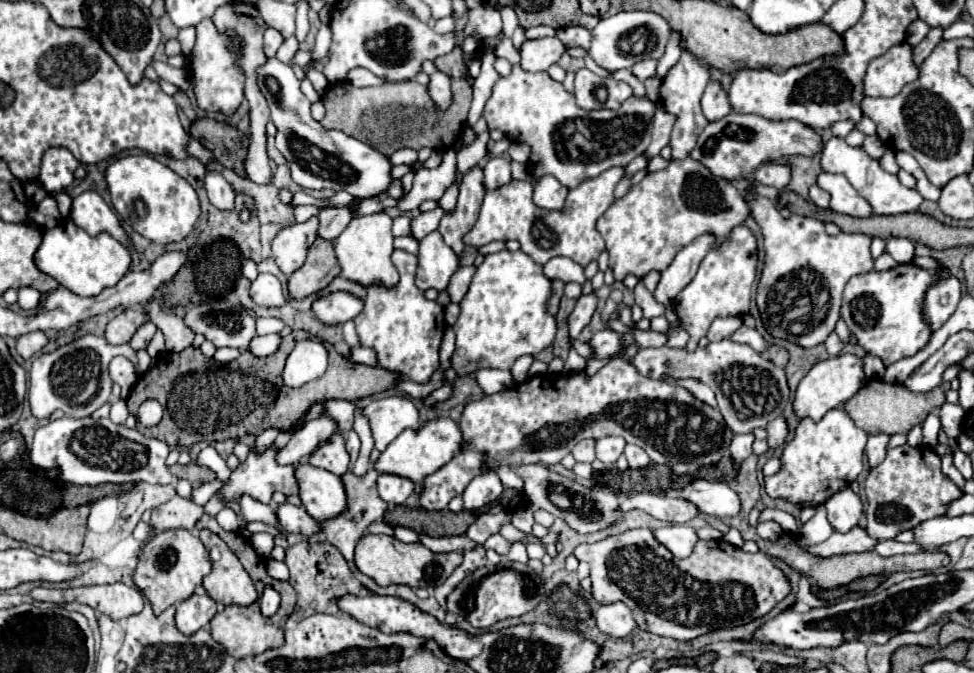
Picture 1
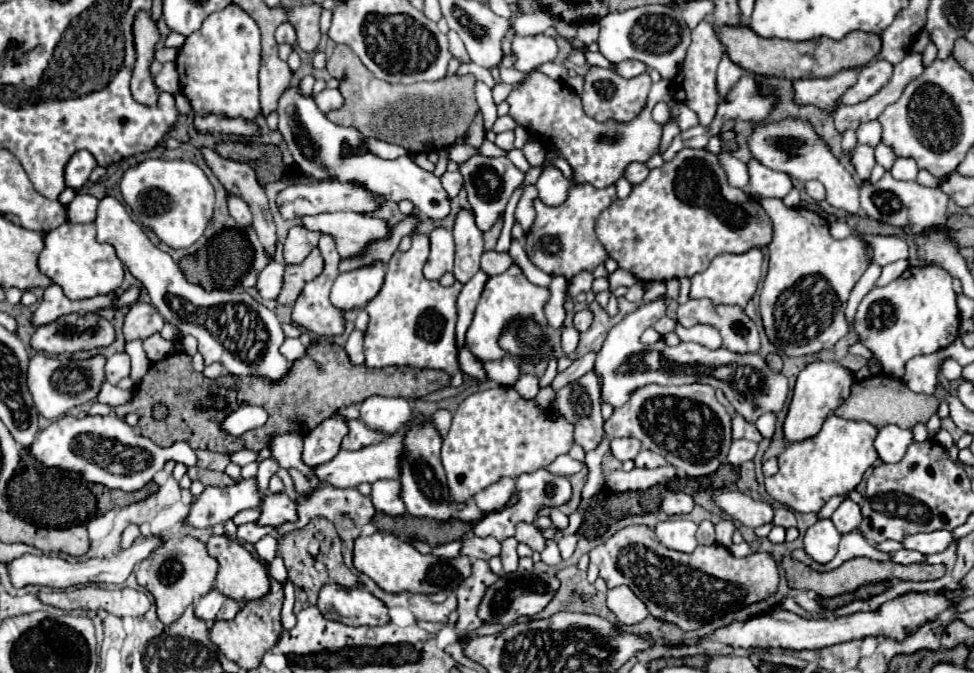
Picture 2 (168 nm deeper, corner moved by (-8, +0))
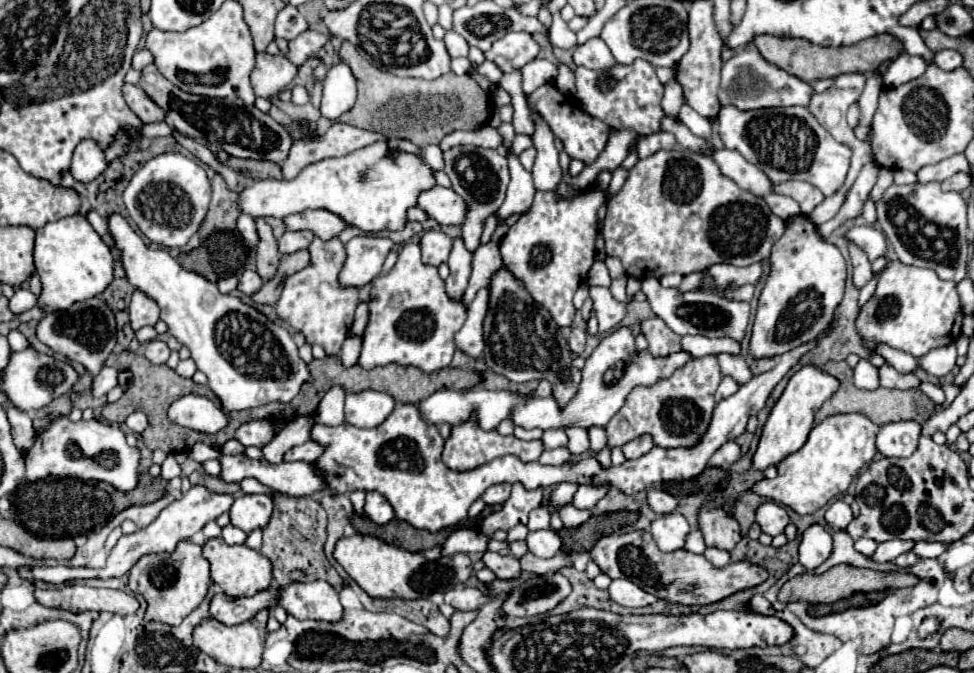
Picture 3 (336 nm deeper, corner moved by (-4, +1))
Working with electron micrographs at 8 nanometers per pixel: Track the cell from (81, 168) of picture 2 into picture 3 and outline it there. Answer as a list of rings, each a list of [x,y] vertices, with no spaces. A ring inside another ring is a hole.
[[[83,140],[77,144],[73,158],[71,158],[71,168],[69,168],[69,172],[73,174],[77,182],[95,180],[105,168],[107,164],[103,158],[103,150],[95,142]]]

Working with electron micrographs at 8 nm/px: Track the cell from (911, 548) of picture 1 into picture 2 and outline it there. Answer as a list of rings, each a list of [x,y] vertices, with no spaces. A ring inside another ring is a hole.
[[[899,549],[897,553],[893,553],[891,557],[895,563],[901,563],[901,565],[913,565],[913,563],[923,563],[925,557],[917,551],[907,551],[907,549]]]

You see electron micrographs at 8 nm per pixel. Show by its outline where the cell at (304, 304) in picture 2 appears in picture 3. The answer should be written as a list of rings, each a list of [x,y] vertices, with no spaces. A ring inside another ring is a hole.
[[[315,238],[309,246],[309,252],[311,252],[311,264],[301,272],[293,274],[291,278],[287,278],[283,294],[277,302],[277,316],[287,324],[291,324],[295,330],[303,332],[309,344],[319,344],[323,346],[327,356],[331,354],[337,356],[351,328],[353,314],[359,304],[357,300],[359,292],[341,288],[337,282],[337,274],[345,262],[345,246],[339,242],[339,238],[331,238],[329,242]]]

